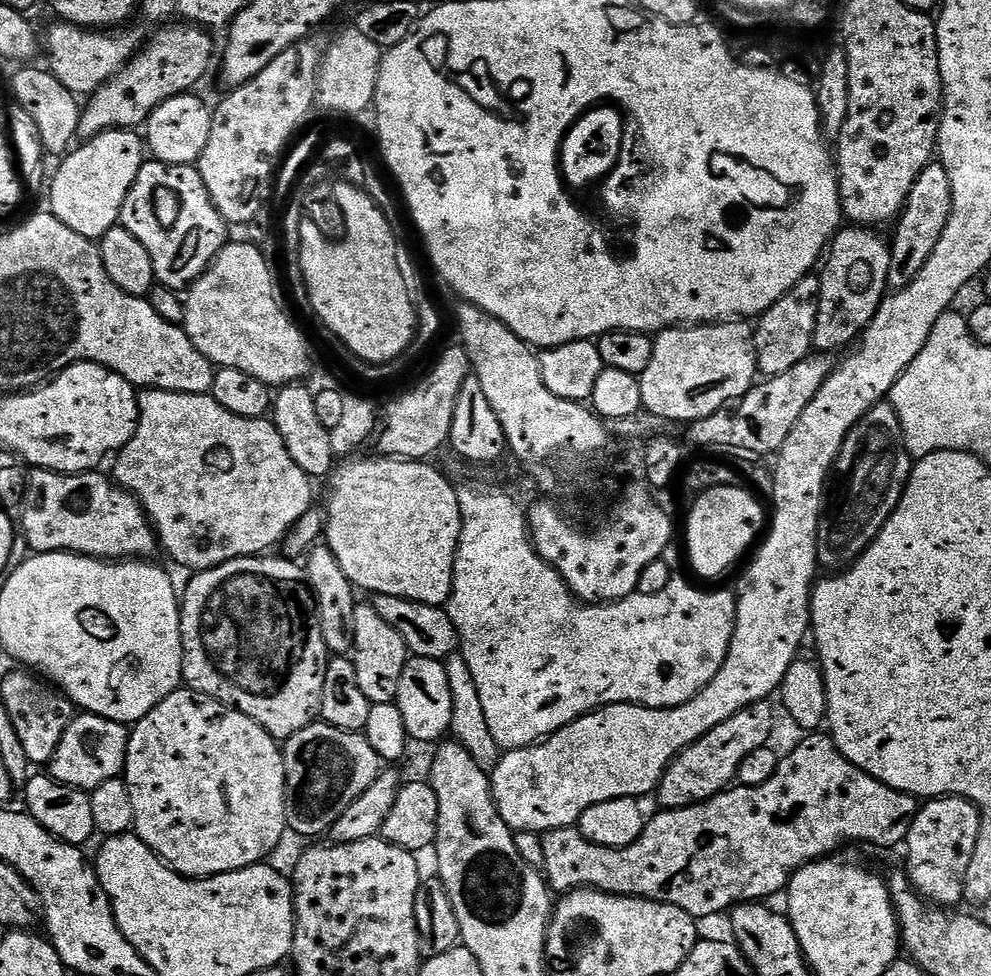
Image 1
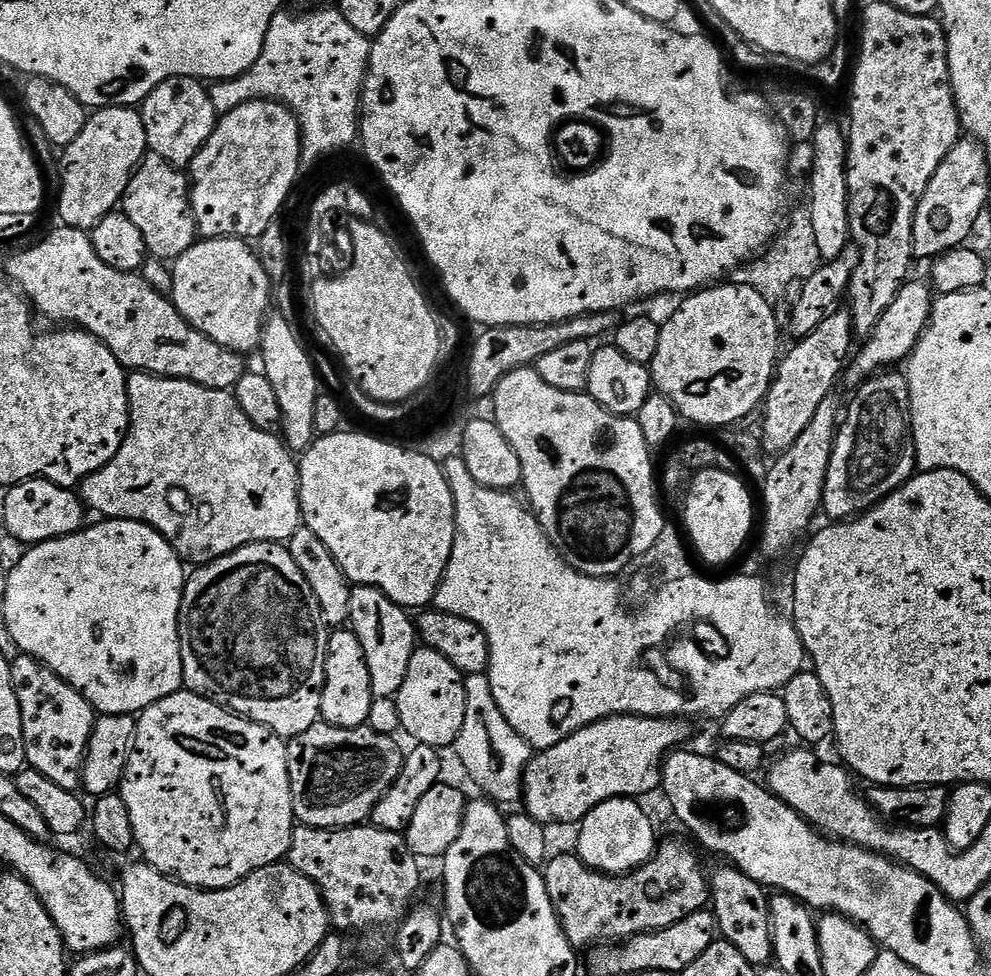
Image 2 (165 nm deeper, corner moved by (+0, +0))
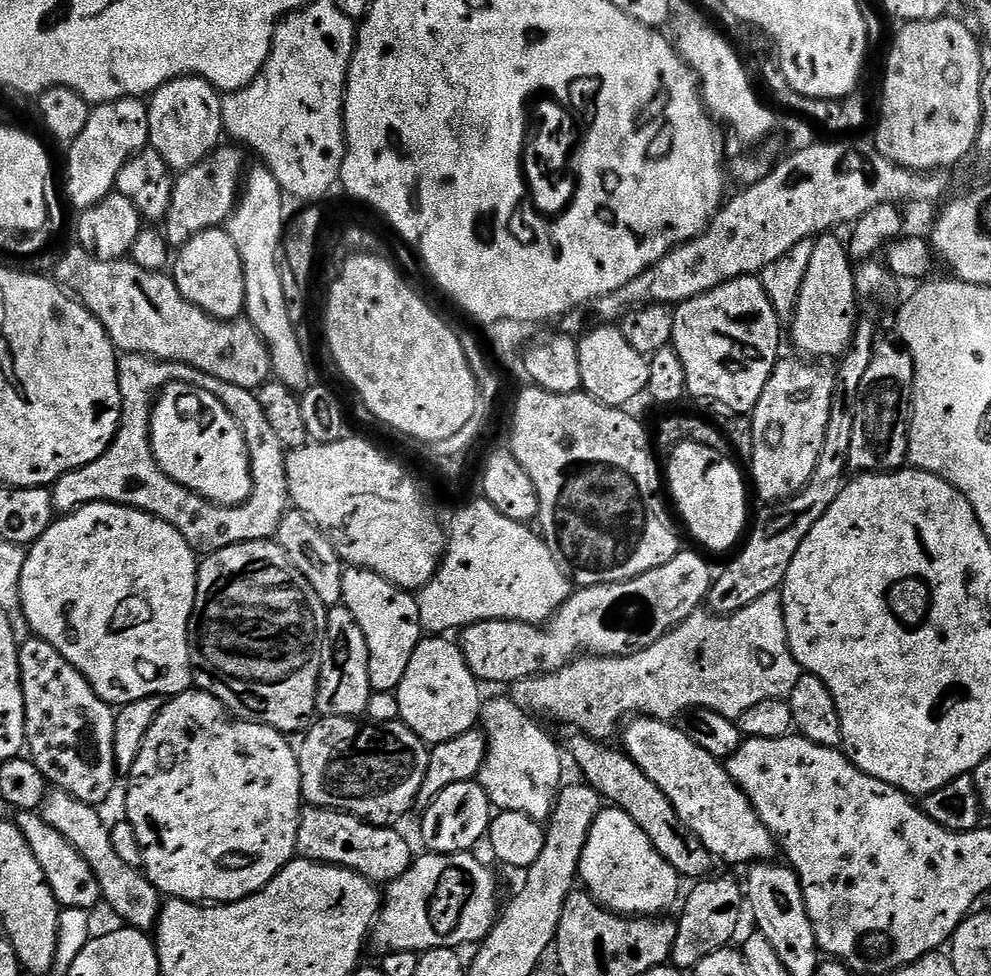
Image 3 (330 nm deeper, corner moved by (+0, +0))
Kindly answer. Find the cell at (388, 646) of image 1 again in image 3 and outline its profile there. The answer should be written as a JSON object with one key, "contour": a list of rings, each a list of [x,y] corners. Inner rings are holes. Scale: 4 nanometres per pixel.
{"contour":[[[348,566],[345,567],[342,578],[342,604],[350,610],[350,614],[354,614],[354,622],[358,622],[362,630],[362,638],[366,638],[370,686],[373,692],[395,692],[406,674],[406,666],[410,666],[410,654],[414,654],[414,650],[420,645],[422,639],[416,596],[411,591],[394,586],[376,572]]]}

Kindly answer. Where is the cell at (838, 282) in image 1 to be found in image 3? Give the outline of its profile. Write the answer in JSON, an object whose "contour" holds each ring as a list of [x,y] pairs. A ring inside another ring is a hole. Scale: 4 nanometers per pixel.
{"contour":[[[777,359],[774,370],[770,374],[770,378],[766,382],[766,390],[762,390],[762,398],[758,398],[755,408],[750,413],[752,419],[752,476],[750,472],[750,480],[756,483],[756,492],[764,499],[764,502],[779,502],[789,500],[792,496],[797,496],[799,492],[810,482],[810,478],[814,474],[814,466],[818,466],[818,454],[822,454],[822,446],[826,442],[826,426],[830,422],[830,406],[834,398],[834,390],[836,389],[836,378],[831,371],[827,372],[823,368],[823,363],[809,362],[807,359],[800,360],[784,360]]]}

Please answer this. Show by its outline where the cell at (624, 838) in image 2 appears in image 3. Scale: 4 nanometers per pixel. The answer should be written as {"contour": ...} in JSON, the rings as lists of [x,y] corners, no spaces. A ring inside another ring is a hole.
{"contour":[[[601,807],[598,818],[594,818],[582,850],[578,876],[583,887],[602,907],[621,916],[656,918],[667,913],[664,911],[676,899],[681,899],[681,876],[658,850],[654,850],[654,842],[646,838],[642,826],[620,808]]]}

